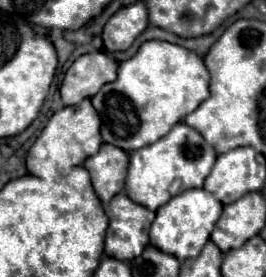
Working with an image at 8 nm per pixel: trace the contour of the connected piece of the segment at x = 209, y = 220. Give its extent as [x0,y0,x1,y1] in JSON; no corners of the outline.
[149,188,223,260]

